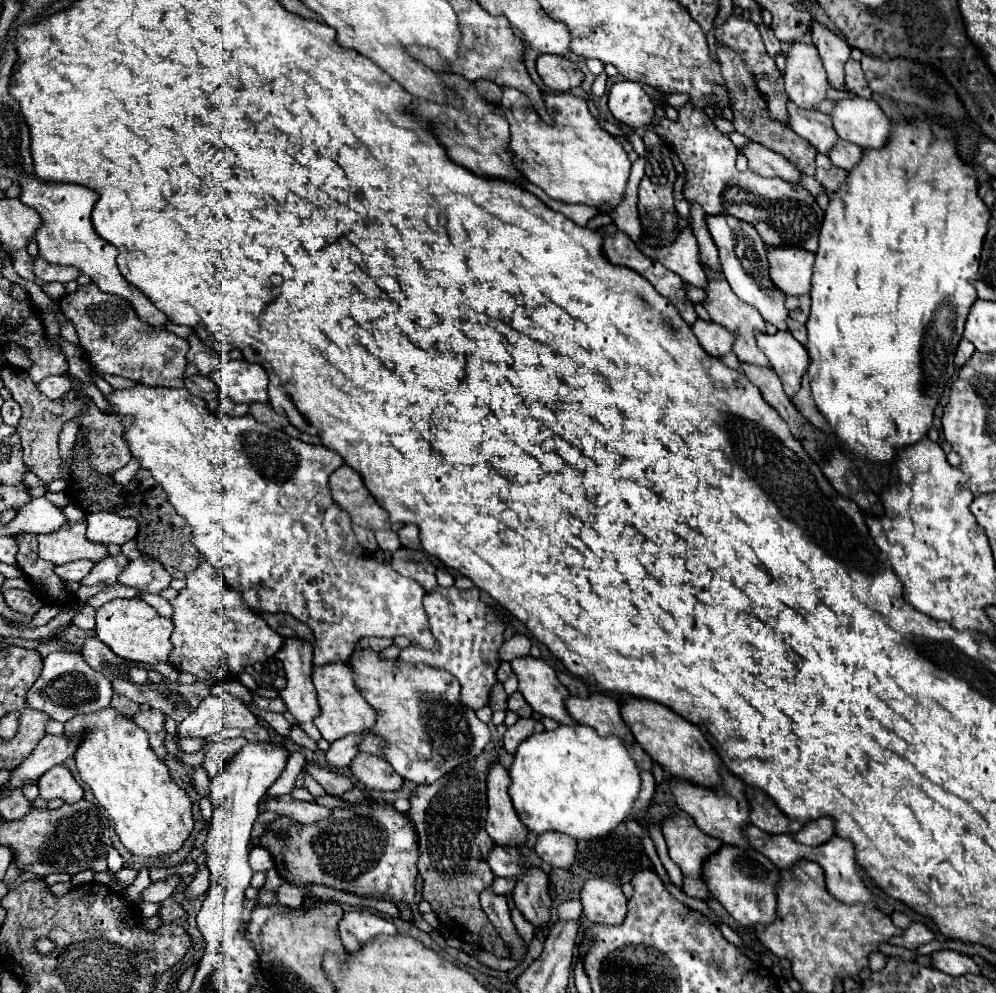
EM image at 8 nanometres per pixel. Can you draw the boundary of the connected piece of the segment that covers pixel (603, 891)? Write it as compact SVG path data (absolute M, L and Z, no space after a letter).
M590 879L586 881L582 895L582 911L586 919L592 923L620 925L626 917L626 903L622 889L606 879Z

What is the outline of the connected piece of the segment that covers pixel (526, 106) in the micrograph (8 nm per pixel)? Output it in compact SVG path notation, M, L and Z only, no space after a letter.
M510 87L502 89L502 99L496 107L510 123L508 147L514 167L552 199L592 207L610 203L616 207L624 199L624 187L630 171L630 161L622 145L600 127L582 97L574 97L570 93L546 93L544 103L554 121L552 125L544 123L540 115L532 111L532 103L524 93Z

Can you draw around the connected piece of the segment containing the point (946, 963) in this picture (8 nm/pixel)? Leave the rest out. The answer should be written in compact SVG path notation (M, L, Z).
M934 951L930 955L930 961L938 971L948 973L952 977L966 975L966 973L974 973L974 975L978 973L980 975L980 967L968 955L962 955L956 951Z

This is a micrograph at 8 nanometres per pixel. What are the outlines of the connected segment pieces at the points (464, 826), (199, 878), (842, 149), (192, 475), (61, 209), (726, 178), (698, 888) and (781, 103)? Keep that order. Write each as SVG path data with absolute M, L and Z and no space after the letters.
M488 743L486 749L476 759L458 765L456 769L452 769L450 773L446 773L444 777L440 777L430 785L418 785L410 795L412 807L408 811L408 817L414 821L416 833L418 833L418 849L420 849L418 873L422 877L422 897L432 905L432 911L436 913L442 927L472 947L490 951L496 957L508 957L510 947L502 941L498 931L492 927L478 901L480 891L492 885L492 881L496 879L496 875L492 873L492 869L488 867L482 855L482 853L490 853L494 847L490 835L484 829L484 821L486 821L486 777L488 777L488 769L496 759L498 759L498 753L494 751L494 745Z
M204 853L196 859L196 863L200 865L200 871L198 871L198 875L194 877L194 881L190 883L186 897L200 897L200 895L204 895L204 893L208 891L210 873L208 873L208 867L206 867L206 857L204 857Z
M838 139L836 145L828 151L828 157L836 167L842 167L842 169L850 171L860 161L862 149L856 143L848 143L844 139Z
M136 383L132 389L118 389L106 395L106 401L110 413L120 417L132 415L122 437L132 457L140 461L142 469L152 473L176 513L192 527L194 547L224 575L232 589L242 593L248 605L268 613L288 611L304 621L316 639L314 665L348 661L356 641L362 637L406 635L412 643L428 649L436 647L422 607L424 587L392 571L388 563L378 563L370 557L356 541L348 513L334 503L326 481L344 463L336 451L308 445L284 431L270 429L252 415L224 417L210 413L200 397L188 395L186 387L172 389Z
M20 175L20 201L26 203L28 207L36 209L42 217L42 225L36 231L36 241L40 247L40 255L54 263L54 265L74 265L80 269L80 273L92 277L92 283L96 283L104 293L114 293L124 297L126 301L132 303L132 307L136 309L136 313L140 315L140 319L148 321L154 327L162 327L166 323L166 315L156 309L152 305L152 301L138 289L132 287L118 271L116 265L116 257L118 257L118 249L114 245L110 245L108 241L104 241L92 227L90 221L90 213L98 201L98 193L82 187L82 185L74 185L74 183L50 183L50 181L42 181L38 175Z
M686 103L678 111L678 121L668 121L664 117L662 123L656 125L656 133L680 157L686 169L686 201L700 203L706 213L724 211L750 223L766 245L790 245L804 247L812 253L816 251L820 231L818 225L822 223L824 211L818 207L814 197L802 185L786 183L778 177L764 179L760 175L752 175L752 171L738 173L734 167L734 143L716 129L712 119L702 109Z
M684 875L684 879L682 879L682 891L688 897L694 897L694 899L702 899L702 901L710 899L710 891L708 891L706 883L700 881L698 877L686 877Z
M758 79L758 87L760 87L760 91L766 95L768 109L770 109L770 113L772 113L772 117L774 117L774 119L780 119L782 123L788 125L788 115L786 115L788 95L786 95L786 91L784 91L782 79L778 79L776 83L768 83L766 79Z

